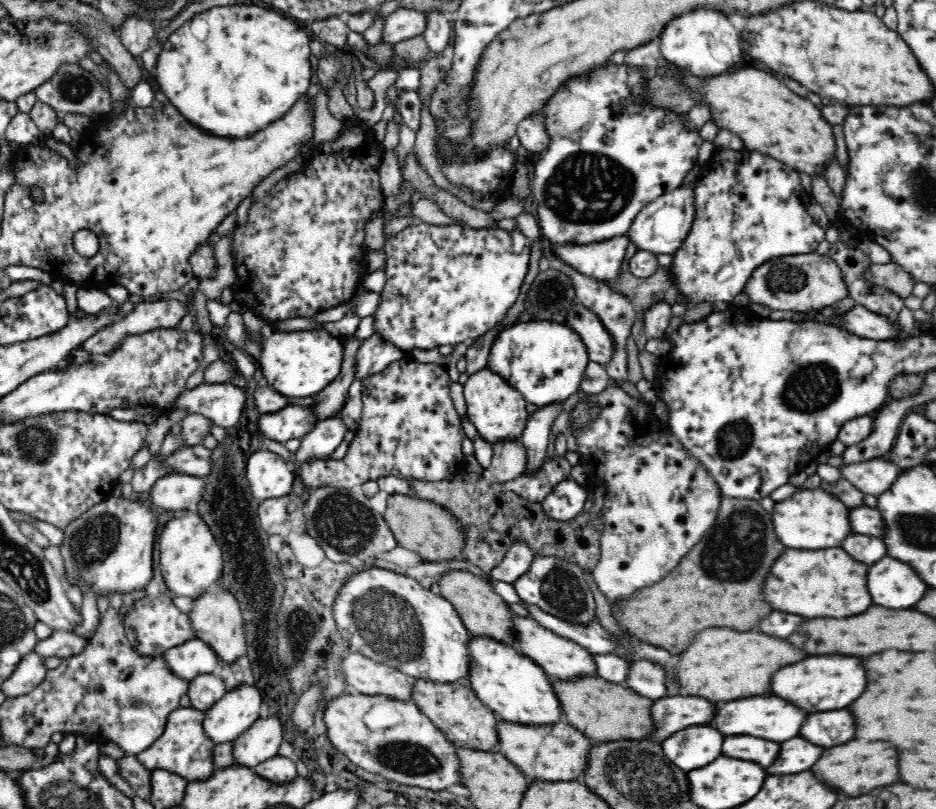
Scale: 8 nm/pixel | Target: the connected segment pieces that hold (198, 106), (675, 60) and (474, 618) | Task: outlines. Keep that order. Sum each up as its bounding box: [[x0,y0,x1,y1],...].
[[154,4,315,138],[658,7,742,78],[437,570,514,646]]

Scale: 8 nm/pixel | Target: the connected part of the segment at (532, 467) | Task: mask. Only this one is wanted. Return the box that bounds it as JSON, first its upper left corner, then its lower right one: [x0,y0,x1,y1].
[520,403,563,472]

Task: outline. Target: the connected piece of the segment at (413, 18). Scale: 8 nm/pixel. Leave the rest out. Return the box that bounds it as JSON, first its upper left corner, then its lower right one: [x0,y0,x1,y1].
[380,9,427,46]

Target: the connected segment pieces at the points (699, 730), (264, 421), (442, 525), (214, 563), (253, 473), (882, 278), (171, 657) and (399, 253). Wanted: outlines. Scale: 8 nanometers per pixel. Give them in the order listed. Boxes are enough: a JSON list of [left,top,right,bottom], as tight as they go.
[[662,726,722,770],[258,404,316,442],[384,494,464,562],[159,509,223,599],[245,447,296,502],[864,262,915,299],[163,637,219,681],[374,223,532,356]]

